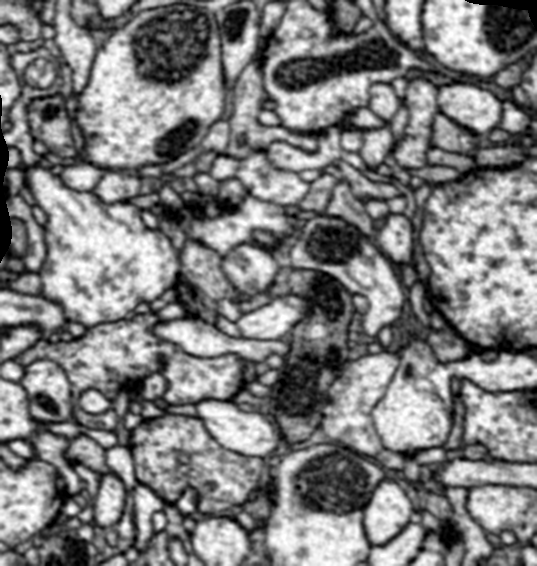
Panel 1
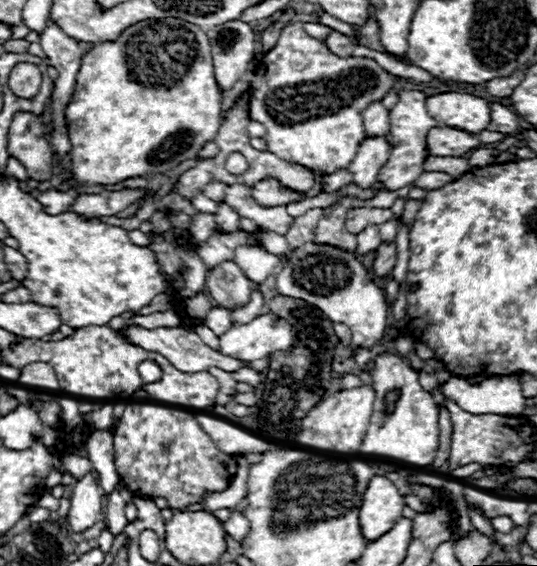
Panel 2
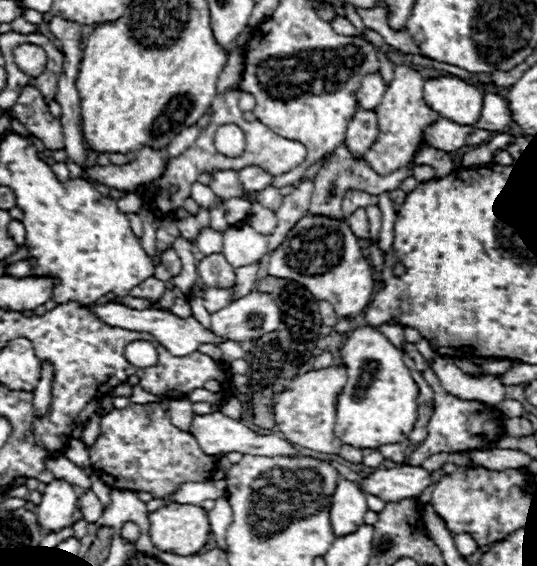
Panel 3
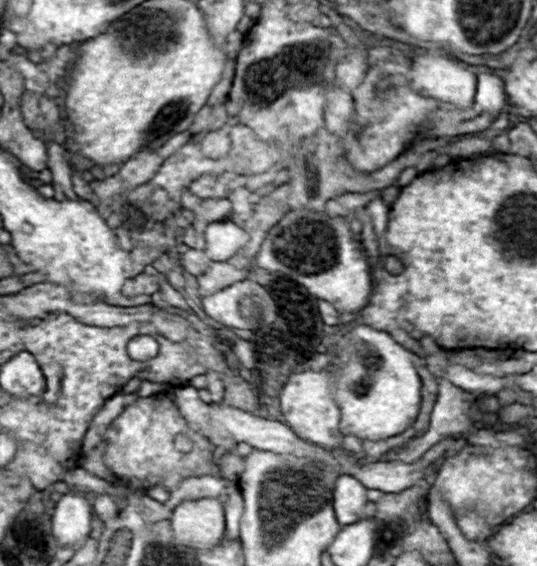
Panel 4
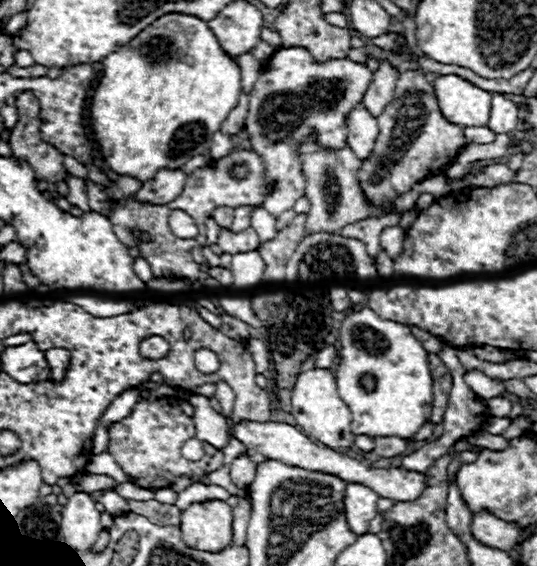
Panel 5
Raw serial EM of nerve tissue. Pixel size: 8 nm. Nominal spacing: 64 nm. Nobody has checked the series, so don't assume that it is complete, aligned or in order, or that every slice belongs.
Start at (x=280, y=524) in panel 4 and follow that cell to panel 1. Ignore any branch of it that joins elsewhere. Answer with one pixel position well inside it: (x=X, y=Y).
(x=316, y=536)

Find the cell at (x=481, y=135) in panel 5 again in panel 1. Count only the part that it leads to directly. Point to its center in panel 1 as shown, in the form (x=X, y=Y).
(x=447, y=135)

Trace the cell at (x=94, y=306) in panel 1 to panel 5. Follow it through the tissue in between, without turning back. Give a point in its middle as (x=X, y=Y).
(x=86, y=256)

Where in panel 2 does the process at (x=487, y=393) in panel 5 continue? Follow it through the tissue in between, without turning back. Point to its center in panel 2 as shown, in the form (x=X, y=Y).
(x=503, y=397)

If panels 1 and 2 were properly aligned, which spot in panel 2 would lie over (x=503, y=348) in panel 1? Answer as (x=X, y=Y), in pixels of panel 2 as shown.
(x=487, y=371)

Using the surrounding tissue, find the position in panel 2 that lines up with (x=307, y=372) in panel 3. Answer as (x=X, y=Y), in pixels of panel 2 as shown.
(x=327, y=397)

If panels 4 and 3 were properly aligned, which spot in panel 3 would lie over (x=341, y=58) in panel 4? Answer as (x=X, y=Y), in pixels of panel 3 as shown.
(x=364, y=69)

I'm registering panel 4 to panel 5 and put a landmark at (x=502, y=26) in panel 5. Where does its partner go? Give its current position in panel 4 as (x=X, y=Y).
(x=489, y=2)

